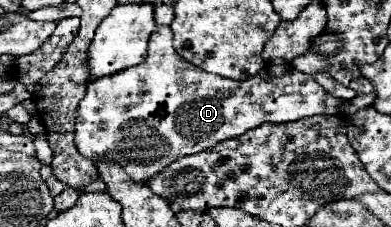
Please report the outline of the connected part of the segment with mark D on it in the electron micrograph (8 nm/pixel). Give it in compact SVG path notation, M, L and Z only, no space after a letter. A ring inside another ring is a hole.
M156 25L148 41L148 55L140 65L122 69L118 73L88 83L88 93L80 101L76 113L74 141L80 155L84 155L86 159L94 163L98 163L100 159L118 163L136 183L148 183L154 175L158 175L176 159L200 153L204 149L212 149L216 143L238 137L262 125L264 121L288 123L318 113L334 115L340 103L342 101L328 95L324 87L314 81L314 77L300 73L292 65L266 65L266 69L262 69L258 75L244 81L222 79L220 75L206 73L200 67L194 67L192 63L186 63L186 59L182 59L174 51L170 27Z

